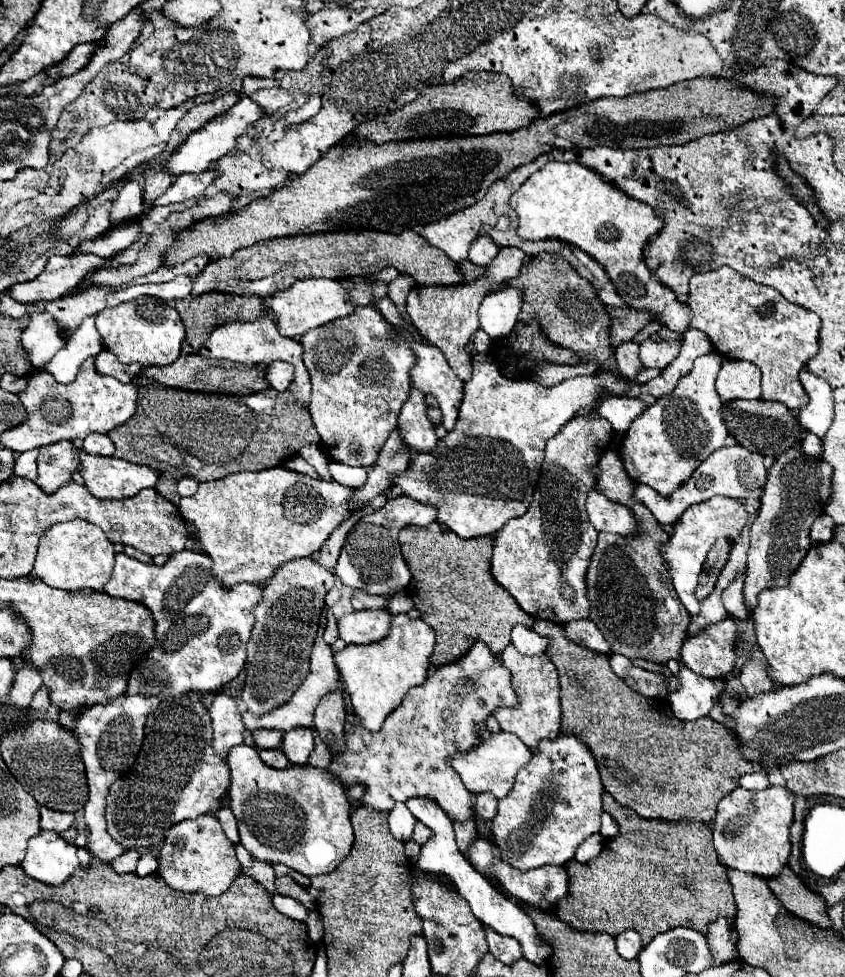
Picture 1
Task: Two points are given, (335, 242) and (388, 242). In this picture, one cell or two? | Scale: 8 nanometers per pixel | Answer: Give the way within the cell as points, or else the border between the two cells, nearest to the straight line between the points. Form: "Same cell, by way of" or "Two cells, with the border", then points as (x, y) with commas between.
Same cell, by way of (362, 248)

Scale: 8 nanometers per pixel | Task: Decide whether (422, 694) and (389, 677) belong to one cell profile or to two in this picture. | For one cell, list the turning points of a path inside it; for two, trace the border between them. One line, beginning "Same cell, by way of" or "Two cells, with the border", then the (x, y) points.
Two cells, with the border (354, 714), (361, 720), (362, 726), (371, 731), (379, 731), (385, 719), (401, 705), (405, 695), (413, 687), (422, 685), (429, 674)

